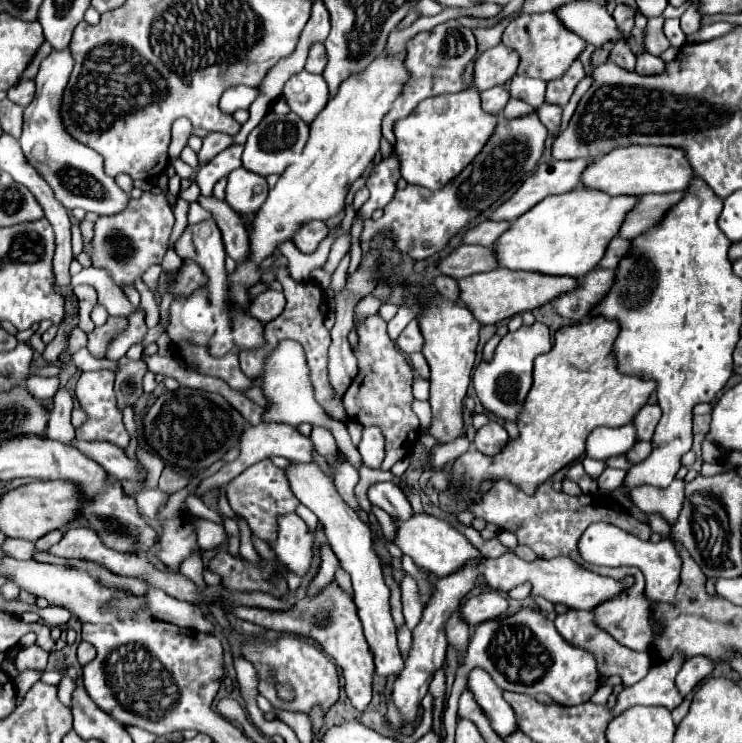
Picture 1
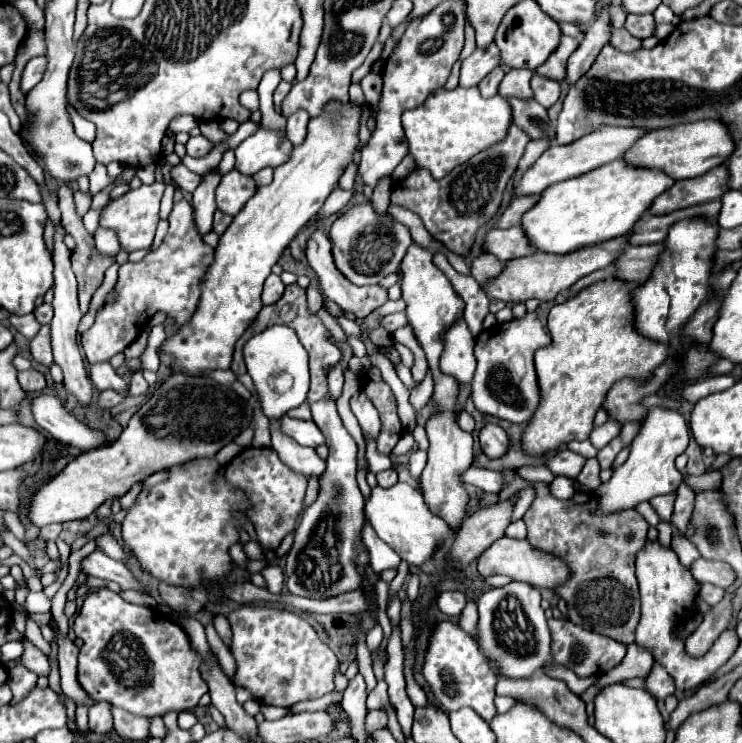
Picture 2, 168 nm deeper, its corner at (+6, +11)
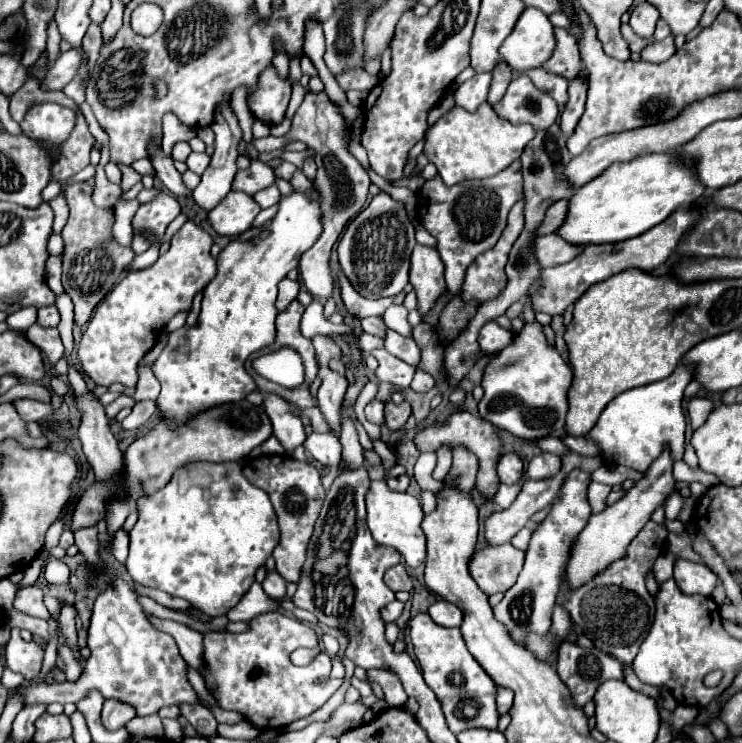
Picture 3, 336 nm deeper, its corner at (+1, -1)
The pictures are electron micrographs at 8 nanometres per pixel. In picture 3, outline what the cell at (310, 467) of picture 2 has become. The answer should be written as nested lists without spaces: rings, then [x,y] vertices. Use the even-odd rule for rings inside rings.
[[[265,394],[263,408],[273,424],[273,436],[283,444],[285,454],[293,456],[295,448],[301,446],[305,440],[305,428],[301,424],[301,418],[295,416],[289,404],[275,394]]]

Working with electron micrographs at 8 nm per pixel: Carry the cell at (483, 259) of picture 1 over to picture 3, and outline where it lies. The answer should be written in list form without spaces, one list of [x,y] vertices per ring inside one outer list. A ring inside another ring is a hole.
[[[557,234],[537,236],[537,238],[533,240],[533,256],[537,258],[537,262],[539,262],[541,268],[565,264],[565,262],[573,260],[581,250],[583,250],[583,246],[567,244],[567,242],[561,240]]]

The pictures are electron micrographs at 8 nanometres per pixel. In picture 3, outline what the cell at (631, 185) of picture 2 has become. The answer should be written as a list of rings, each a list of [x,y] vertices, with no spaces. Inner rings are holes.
[[[645,154],[645,156],[639,156],[637,160],[631,160],[631,162],[617,162],[617,164],[609,166],[595,180],[577,188],[575,194],[569,198],[565,220],[555,230],[555,234],[575,246],[623,242],[623,240],[635,238],[635,236],[643,234],[645,230],[661,224],[679,206],[697,202],[699,196],[703,196],[703,192],[705,192],[705,186],[699,184],[699,180],[693,178],[693,172],[689,168],[685,168],[683,164],[679,164],[673,154]]]

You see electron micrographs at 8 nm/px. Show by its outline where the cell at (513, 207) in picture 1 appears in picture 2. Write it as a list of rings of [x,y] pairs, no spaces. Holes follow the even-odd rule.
[[[600,126],[596,128],[594,132],[582,136],[580,140],[572,142],[572,144],[566,144],[566,146],[550,146],[538,160],[536,164],[524,174],[516,194],[522,196],[522,194],[542,194],[548,186],[556,184],[556,182],[562,182],[562,180],[568,180],[568,178],[574,178],[574,176],[580,176],[580,174],[586,174],[602,164],[608,164],[620,156],[624,156],[632,144],[636,140],[640,140],[642,136],[646,136],[650,130],[646,128],[622,128],[622,126]]]

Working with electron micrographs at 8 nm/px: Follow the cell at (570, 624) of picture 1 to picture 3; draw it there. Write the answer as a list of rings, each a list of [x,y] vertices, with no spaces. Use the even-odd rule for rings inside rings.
[[[563,640],[559,644],[557,674],[567,684],[567,688],[571,690],[571,696],[573,696],[575,704],[583,706],[585,702],[589,702],[595,696],[597,688],[605,680],[625,680],[625,664],[619,662],[617,658],[613,658],[613,656],[597,650],[597,648],[581,648],[581,646],[575,646],[573,642]]]

